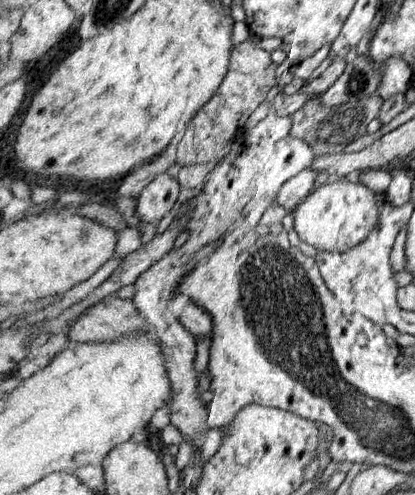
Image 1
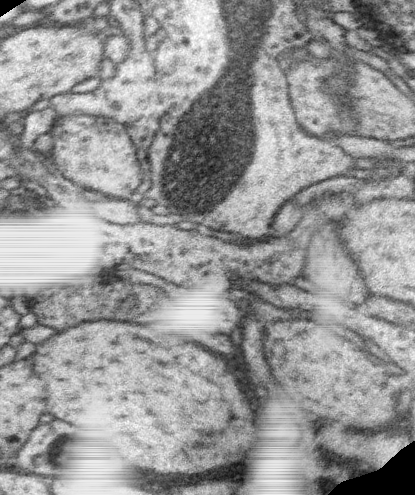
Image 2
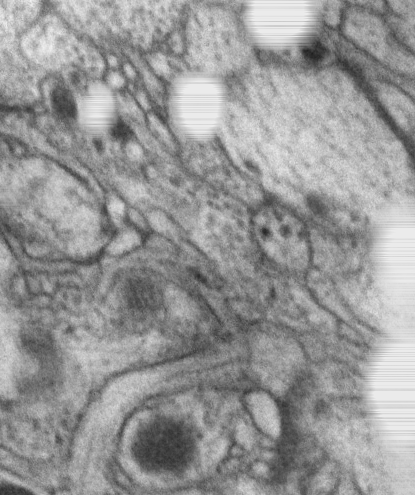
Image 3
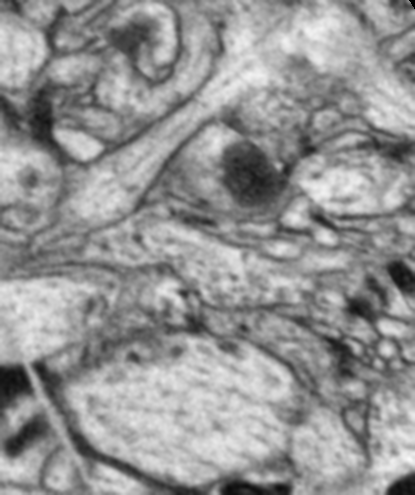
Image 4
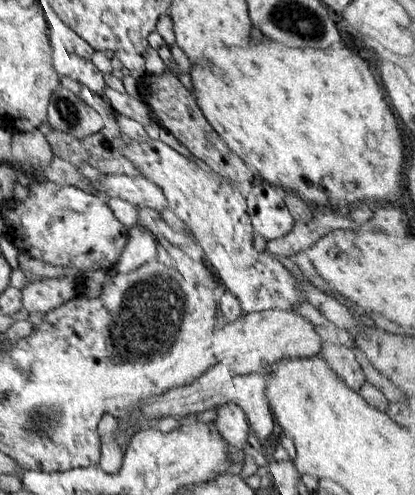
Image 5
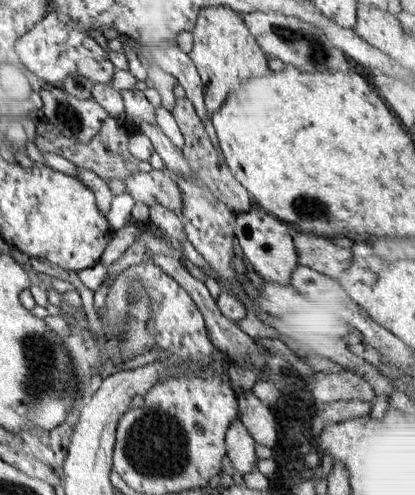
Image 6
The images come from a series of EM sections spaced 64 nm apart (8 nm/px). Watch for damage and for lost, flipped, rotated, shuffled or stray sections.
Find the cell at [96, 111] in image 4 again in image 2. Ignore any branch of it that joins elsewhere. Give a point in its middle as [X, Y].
[228, 150]

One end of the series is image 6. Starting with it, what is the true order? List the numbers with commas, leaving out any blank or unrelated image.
6, 3, 4, 5, 2, 1

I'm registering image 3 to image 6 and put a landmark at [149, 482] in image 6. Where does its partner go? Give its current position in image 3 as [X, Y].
[159, 481]

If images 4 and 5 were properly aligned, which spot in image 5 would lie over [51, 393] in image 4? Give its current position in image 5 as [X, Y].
[411, 205]

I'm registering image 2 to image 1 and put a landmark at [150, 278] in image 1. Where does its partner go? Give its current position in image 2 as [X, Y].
[272, 271]

